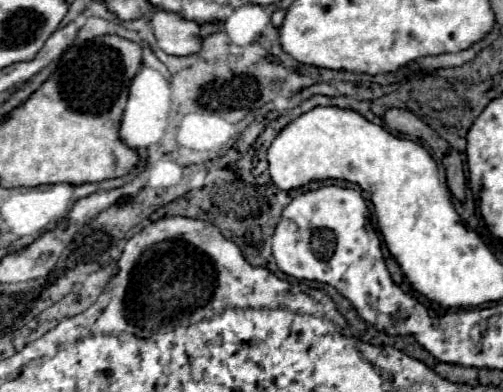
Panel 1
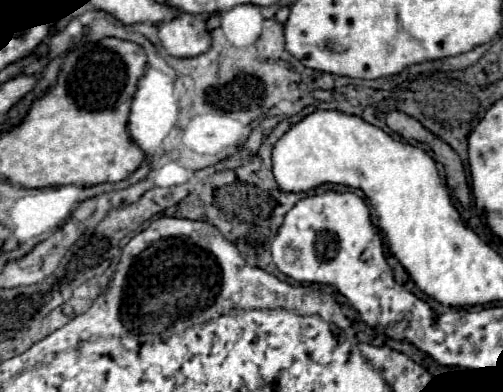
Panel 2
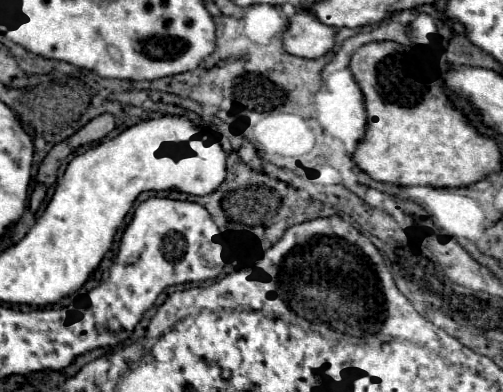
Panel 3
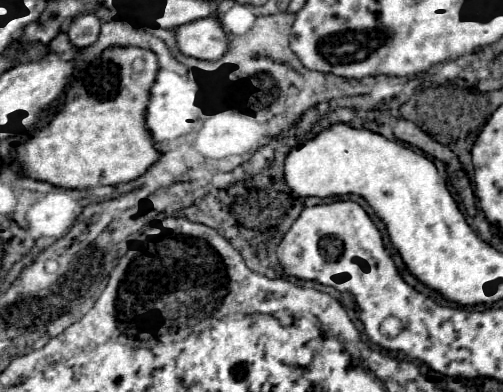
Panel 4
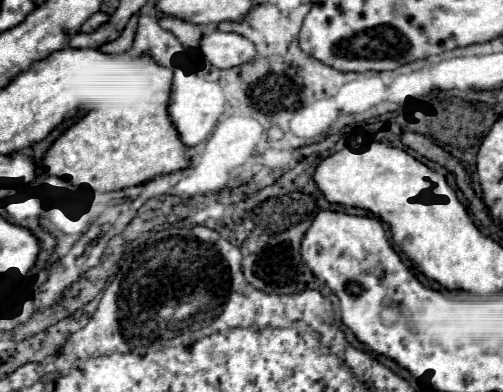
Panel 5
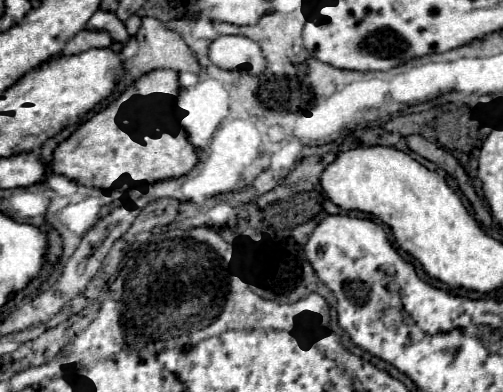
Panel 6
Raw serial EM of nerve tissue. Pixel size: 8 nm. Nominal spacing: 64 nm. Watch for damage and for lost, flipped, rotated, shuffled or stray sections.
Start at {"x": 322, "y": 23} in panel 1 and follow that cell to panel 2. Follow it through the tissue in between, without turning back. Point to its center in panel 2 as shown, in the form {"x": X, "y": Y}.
{"x": 370, "y": 17}

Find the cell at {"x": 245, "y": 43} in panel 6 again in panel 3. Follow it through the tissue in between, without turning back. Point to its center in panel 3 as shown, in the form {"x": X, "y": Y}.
{"x": 306, "y": 38}

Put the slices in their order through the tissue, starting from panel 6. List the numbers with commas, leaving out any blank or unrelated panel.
6, 5, 4, 3, 2, 1

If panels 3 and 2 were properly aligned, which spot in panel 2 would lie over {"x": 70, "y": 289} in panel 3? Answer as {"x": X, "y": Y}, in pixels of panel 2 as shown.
{"x": 432, "y": 289}

